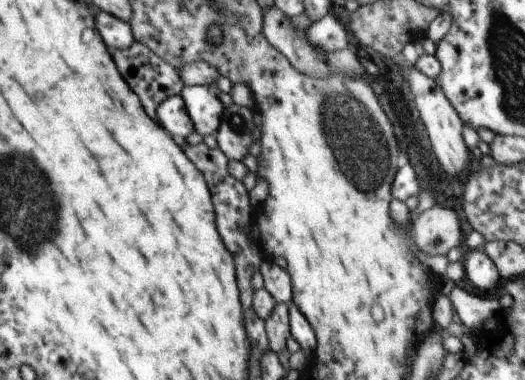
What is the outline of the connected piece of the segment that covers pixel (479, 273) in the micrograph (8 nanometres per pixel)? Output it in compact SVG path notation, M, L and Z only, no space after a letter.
M478 248L467 249L462 259L464 273L476 287L493 289L503 282L494 261Z

